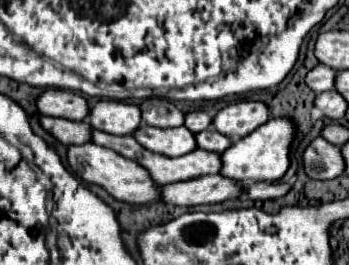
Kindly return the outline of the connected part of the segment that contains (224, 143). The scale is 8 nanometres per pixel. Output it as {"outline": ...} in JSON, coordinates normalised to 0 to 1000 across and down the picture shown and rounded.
{"outline":[[[587,487],[576,502],[559,502],[559,532],[570,562],[610,570],[610,577],[639,577],[662,547],[656,525],[645,525],[633,502],[616,502],[616,487]]]}

